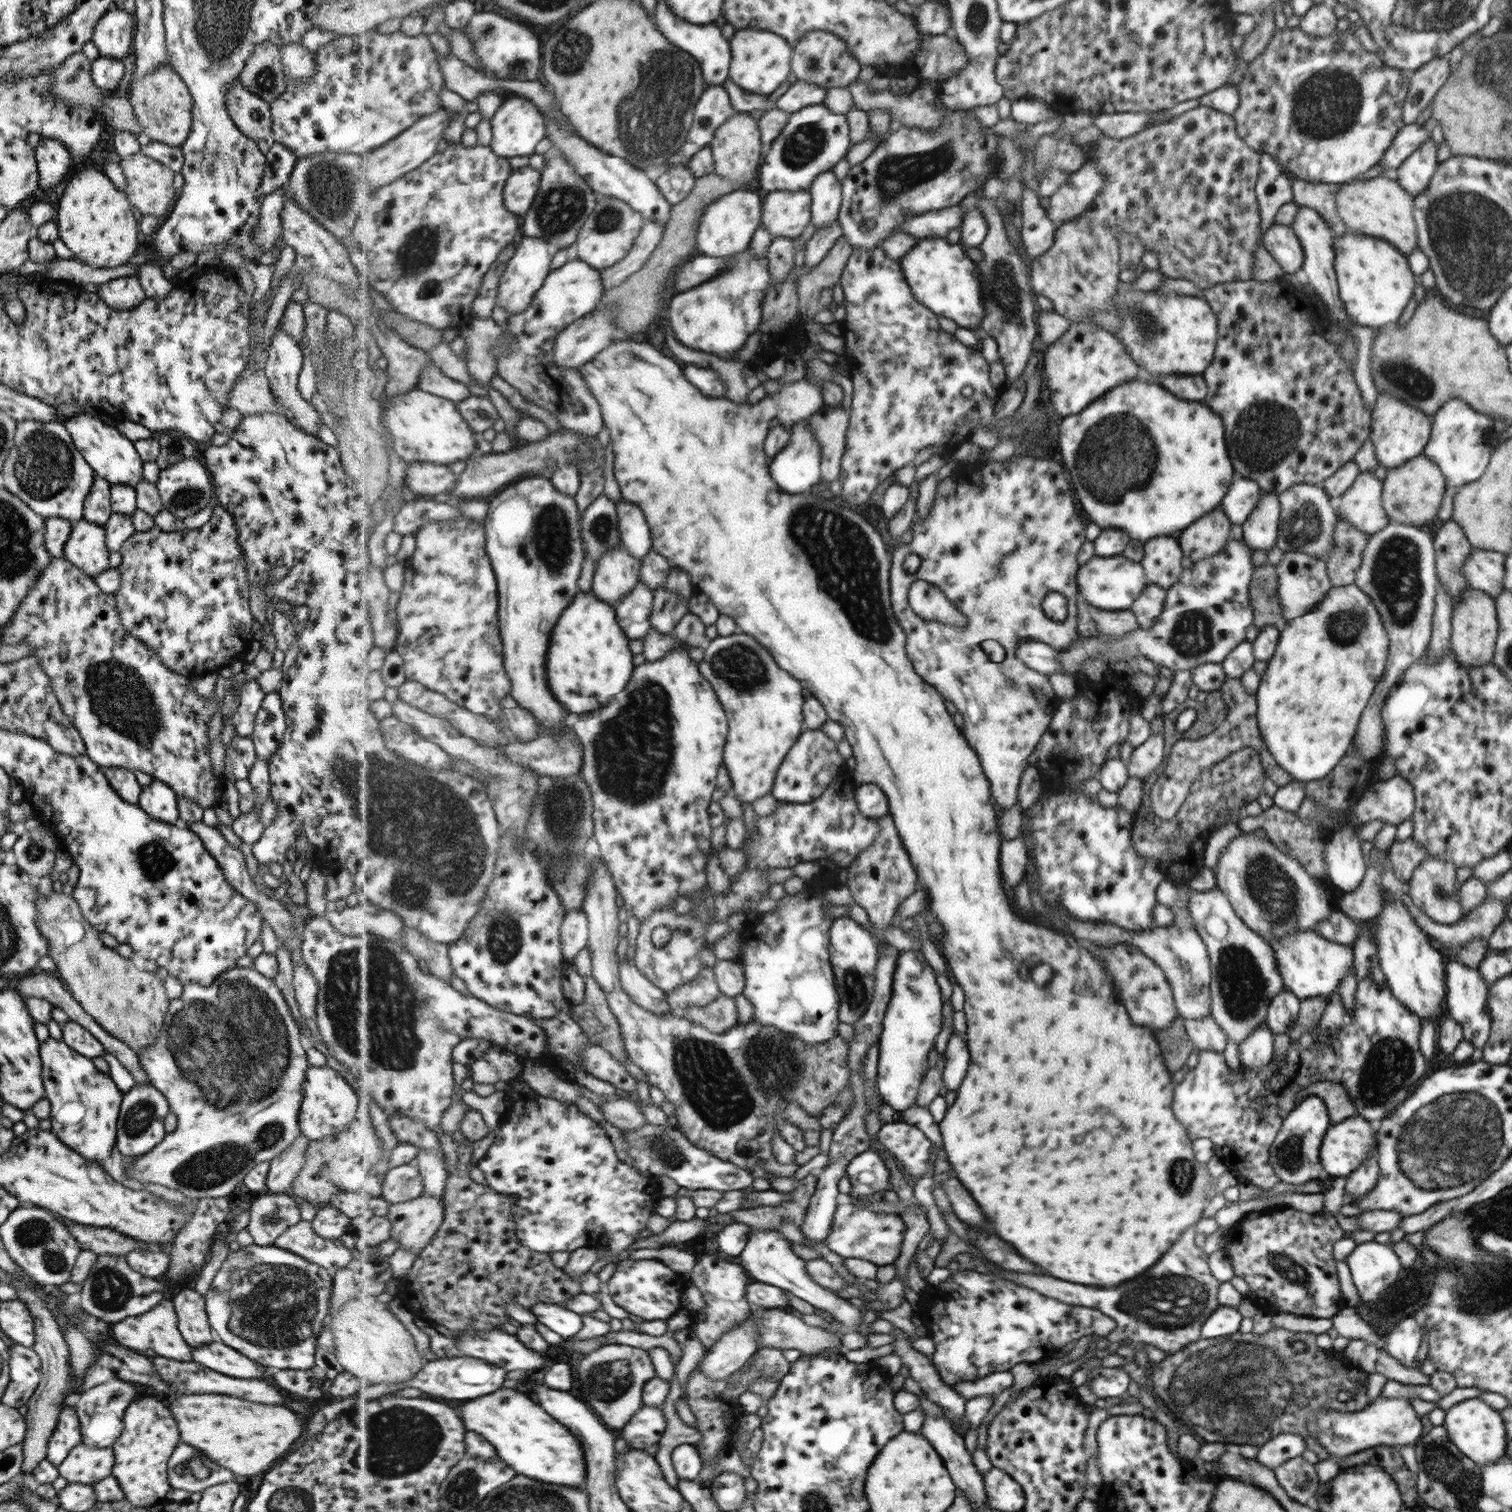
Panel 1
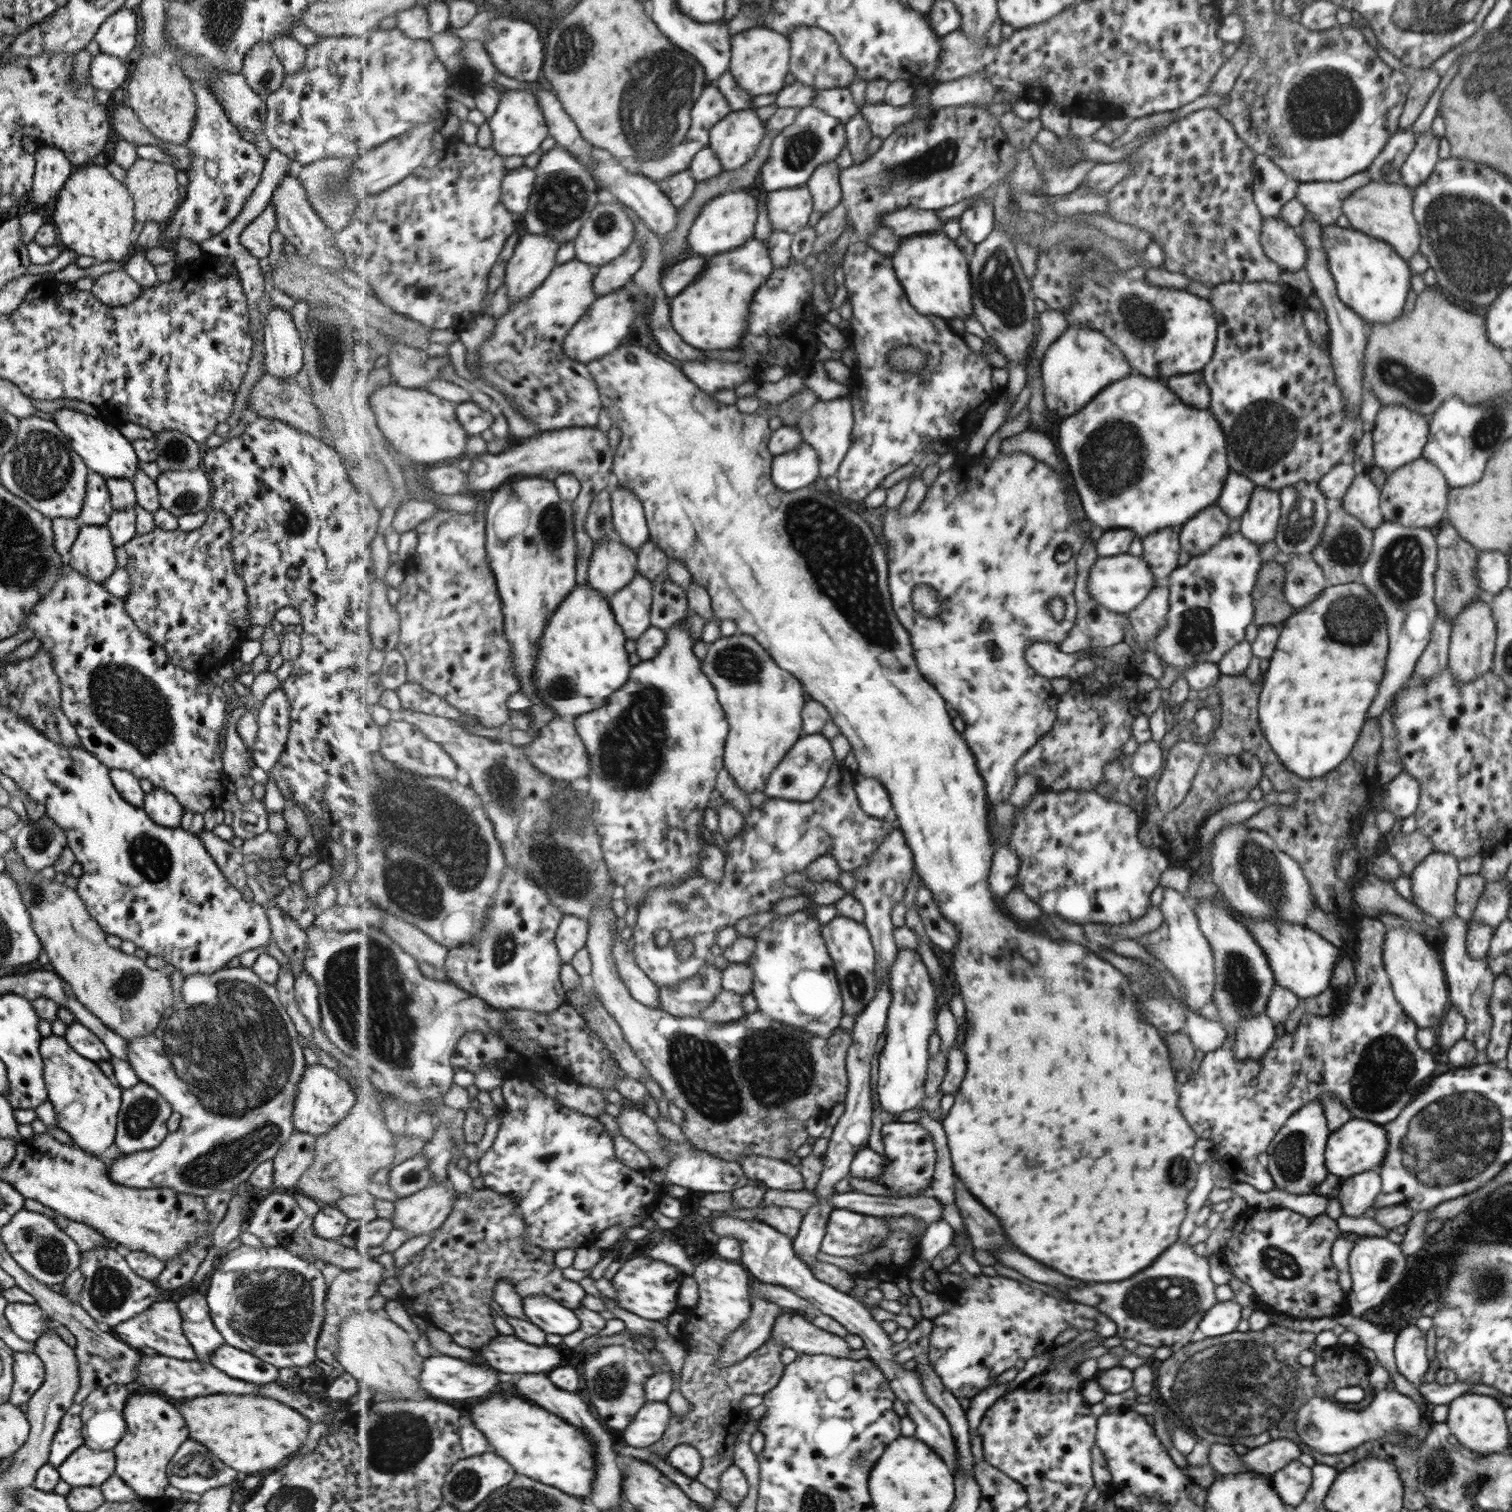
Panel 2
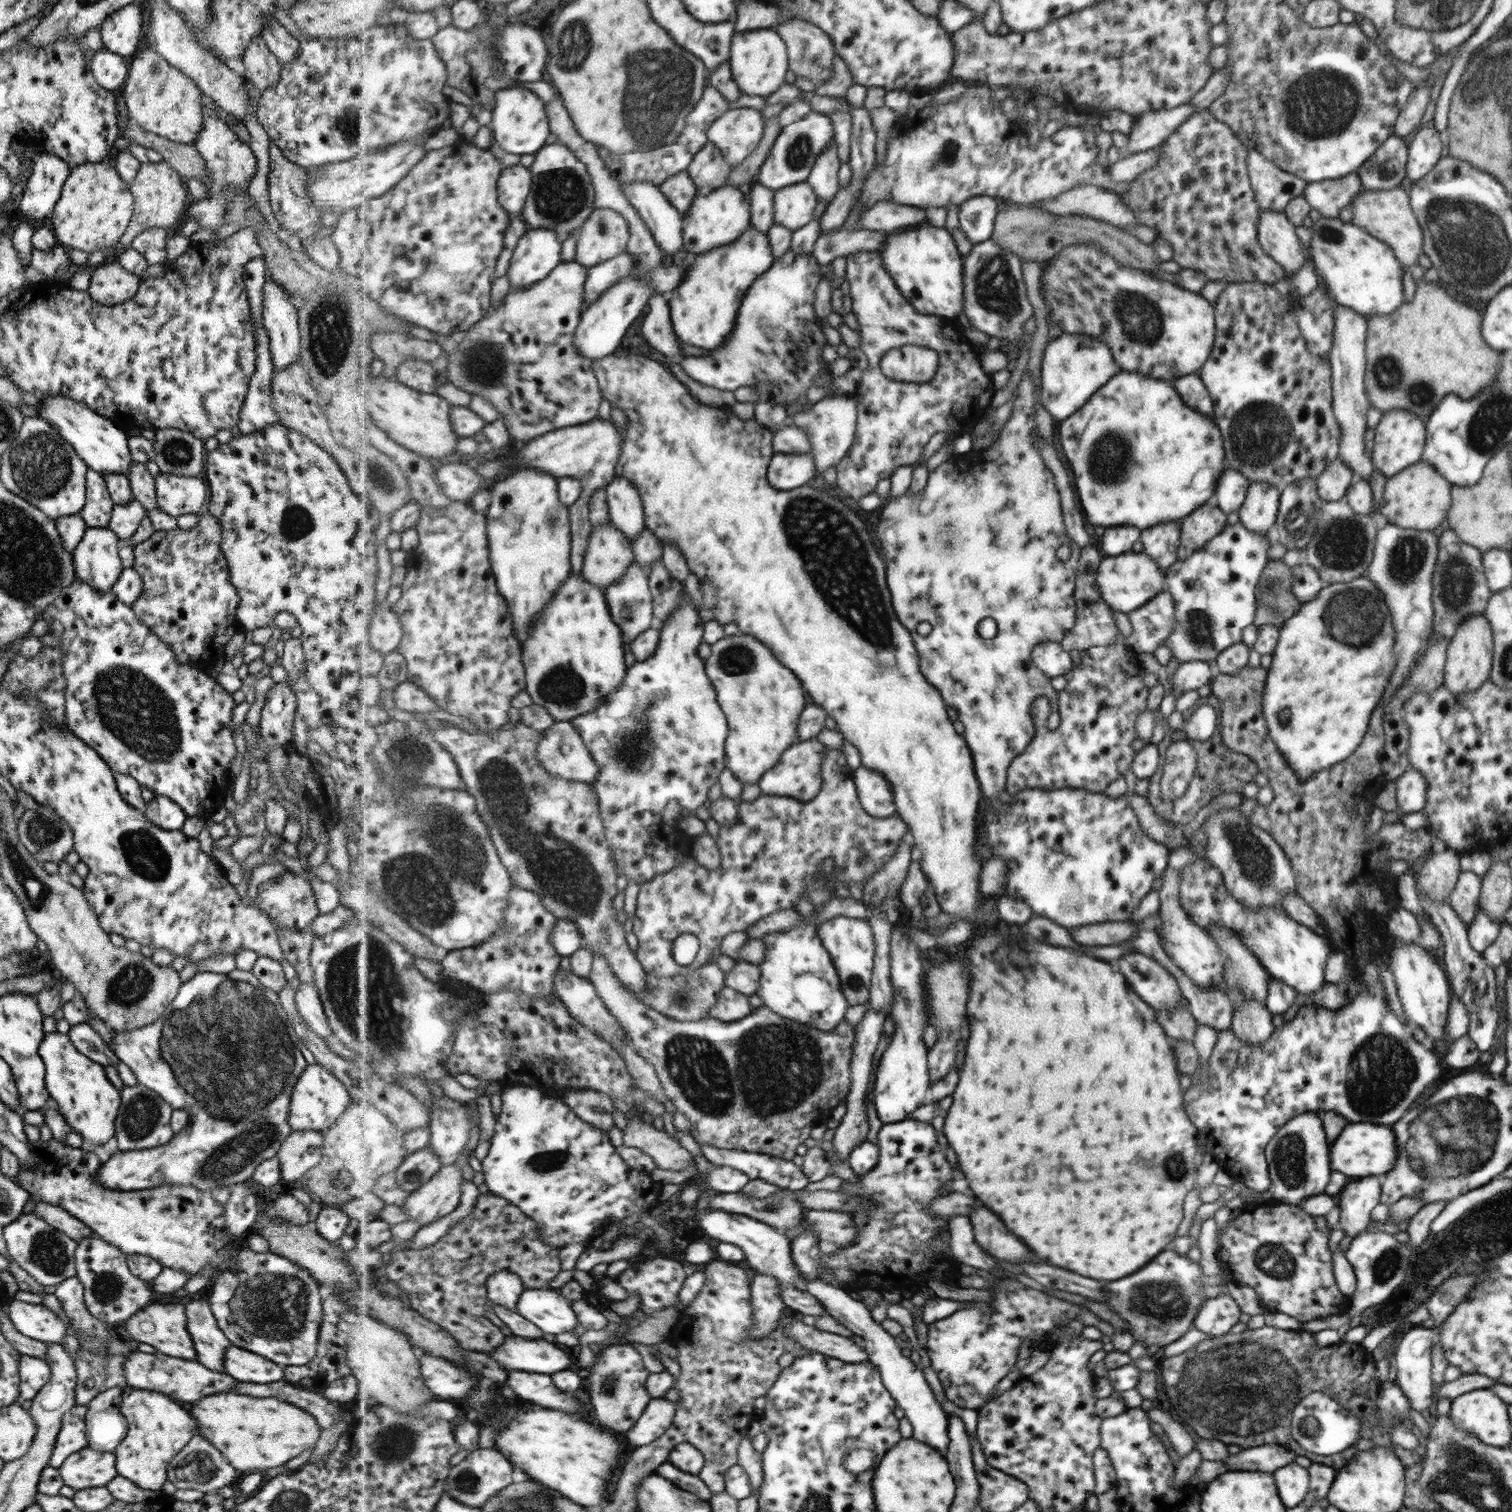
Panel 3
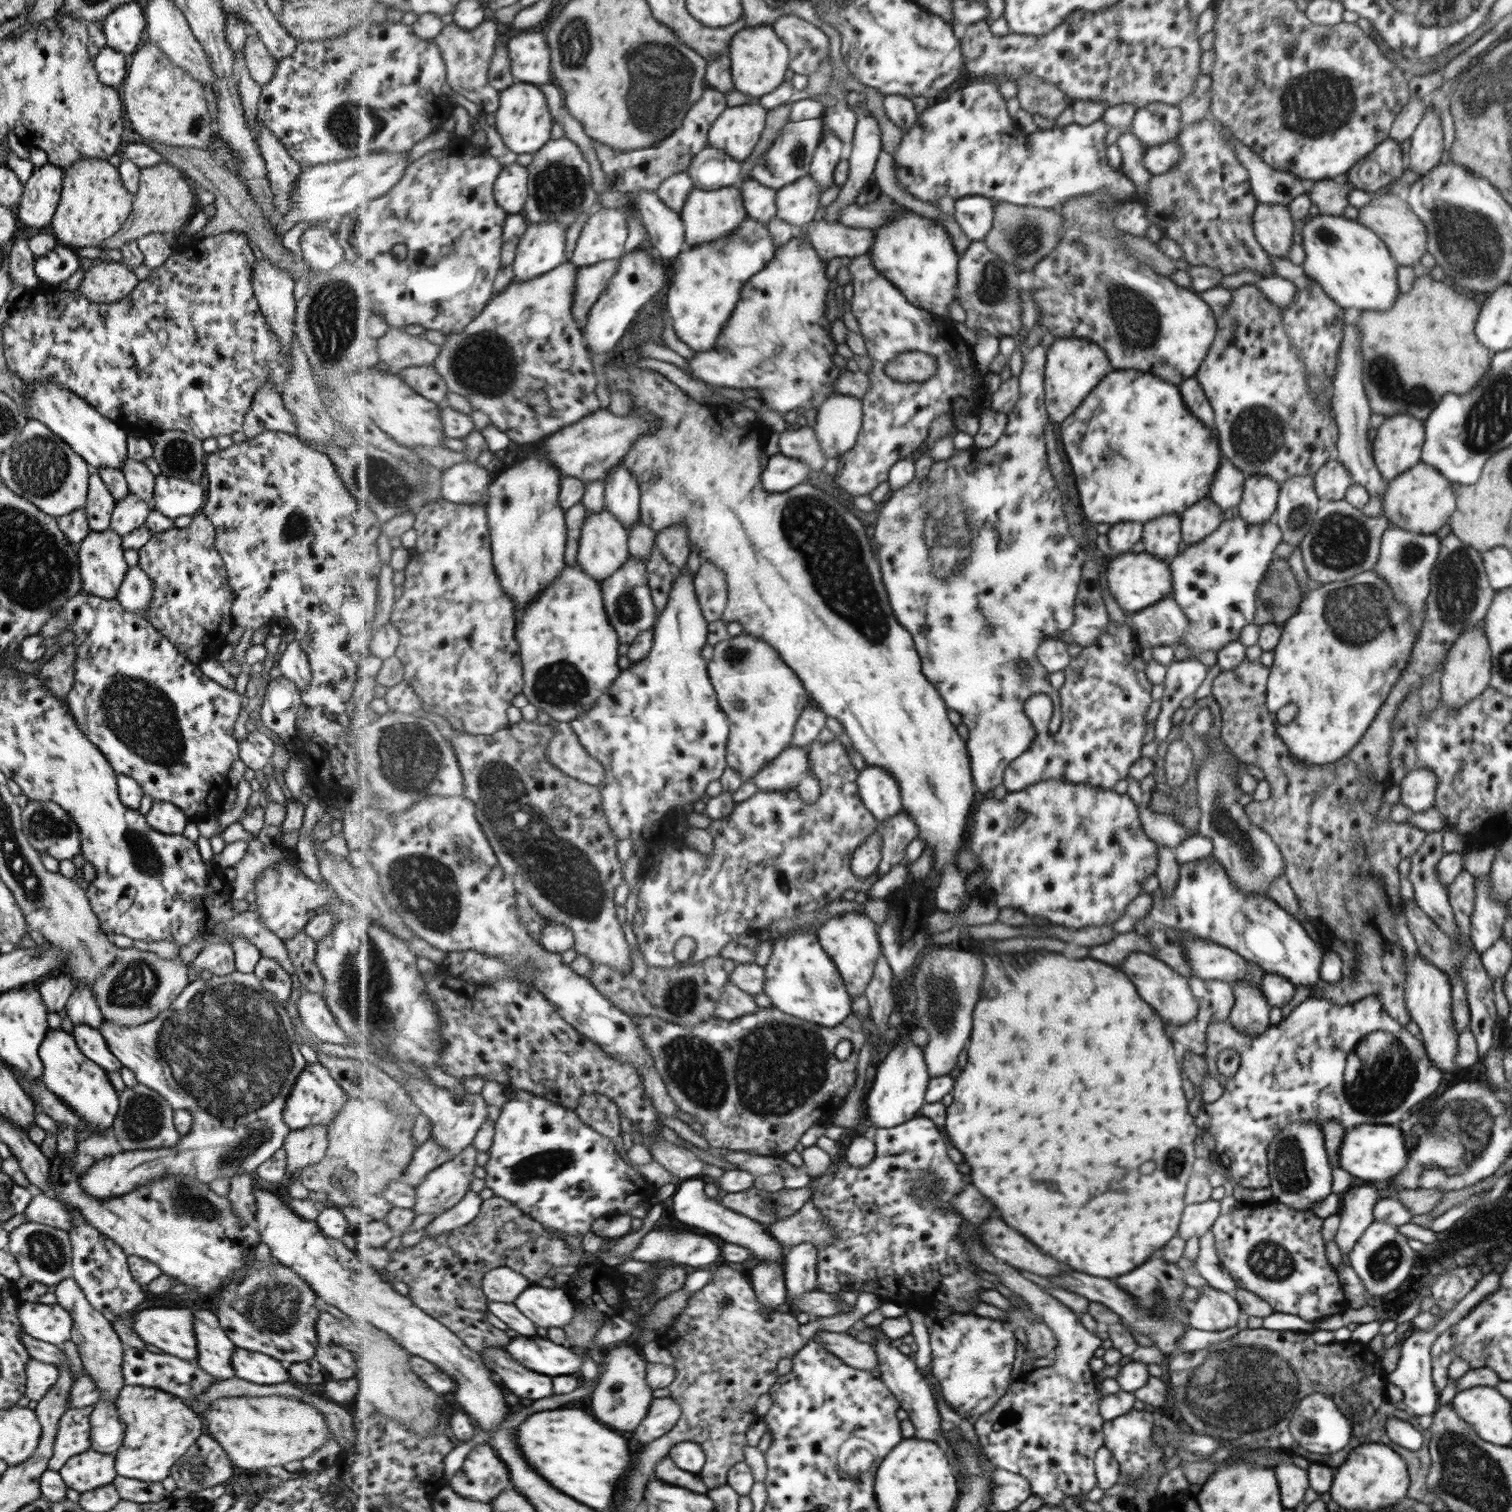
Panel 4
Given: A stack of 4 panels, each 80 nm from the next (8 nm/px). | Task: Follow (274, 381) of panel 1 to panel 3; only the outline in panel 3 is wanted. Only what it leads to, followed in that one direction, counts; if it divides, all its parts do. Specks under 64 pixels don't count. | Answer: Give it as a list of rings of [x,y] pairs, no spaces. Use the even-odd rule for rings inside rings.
[[[274,280],[264,281],[261,324],[267,332],[274,371],[300,360],[297,313],[291,298]]]

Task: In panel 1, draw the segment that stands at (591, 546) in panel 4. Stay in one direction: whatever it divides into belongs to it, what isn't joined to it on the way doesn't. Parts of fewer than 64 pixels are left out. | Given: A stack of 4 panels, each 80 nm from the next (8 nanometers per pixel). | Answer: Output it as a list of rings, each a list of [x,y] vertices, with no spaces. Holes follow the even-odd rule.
[[[625,546],[608,550],[601,560],[596,563],[596,573],[592,592],[611,605],[617,605],[623,600],[642,580],[642,561],[635,558]]]

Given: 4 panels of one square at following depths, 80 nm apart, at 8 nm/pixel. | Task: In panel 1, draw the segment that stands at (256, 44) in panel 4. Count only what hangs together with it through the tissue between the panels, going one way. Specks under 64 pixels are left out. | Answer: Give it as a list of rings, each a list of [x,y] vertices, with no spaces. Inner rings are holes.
[[[270,41],[255,46],[237,79],[251,94],[268,104],[279,98],[286,87],[279,47]]]

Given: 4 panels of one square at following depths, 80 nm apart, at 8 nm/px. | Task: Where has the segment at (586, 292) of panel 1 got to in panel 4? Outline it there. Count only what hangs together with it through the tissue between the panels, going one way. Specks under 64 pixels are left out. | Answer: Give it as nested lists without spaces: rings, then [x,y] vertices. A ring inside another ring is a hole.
[[[565,262],[550,273],[544,274],[539,278],[521,282],[515,280],[501,294],[494,295],[489,304],[483,309],[483,312],[473,321],[463,332],[454,332],[447,335],[439,357],[435,361],[435,368],[439,376],[447,382],[450,392],[461,394],[467,397],[475,410],[485,412],[491,418],[491,425],[497,426],[501,432],[505,432],[509,438],[520,444],[529,444],[529,442],[538,442],[543,436],[550,436],[559,430],[566,429],[577,422],[583,421],[587,416],[594,414],[601,409],[601,402],[597,398],[597,375],[594,368],[594,359],[590,351],[586,348],[583,330],[579,322],[574,317],[574,296],[576,285],[578,284],[578,272],[581,267],[571,262]]]

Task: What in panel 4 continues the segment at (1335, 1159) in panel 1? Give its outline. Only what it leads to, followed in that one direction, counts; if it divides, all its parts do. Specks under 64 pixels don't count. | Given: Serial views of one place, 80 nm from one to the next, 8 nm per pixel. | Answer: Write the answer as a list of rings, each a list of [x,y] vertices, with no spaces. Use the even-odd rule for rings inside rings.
[[[1363,1123],[1346,1130],[1341,1148],[1338,1150],[1337,1167],[1355,1177],[1359,1182],[1387,1181],[1397,1176],[1407,1160],[1409,1149],[1403,1142],[1404,1135],[1401,1129],[1395,1125],[1376,1125],[1375,1123]]]

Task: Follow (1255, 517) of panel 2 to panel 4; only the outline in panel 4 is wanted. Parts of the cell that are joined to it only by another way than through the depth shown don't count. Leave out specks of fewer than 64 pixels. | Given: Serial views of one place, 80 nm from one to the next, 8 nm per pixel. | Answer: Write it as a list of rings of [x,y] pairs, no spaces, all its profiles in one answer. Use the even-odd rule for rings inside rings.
[[[1266,475],[1245,476],[1242,499],[1236,506],[1238,516],[1250,524],[1262,525],[1267,522],[1269,516],[1276,512],[1277,490],[1279,486],[1275,484],[1275,480],[1269,479]]]

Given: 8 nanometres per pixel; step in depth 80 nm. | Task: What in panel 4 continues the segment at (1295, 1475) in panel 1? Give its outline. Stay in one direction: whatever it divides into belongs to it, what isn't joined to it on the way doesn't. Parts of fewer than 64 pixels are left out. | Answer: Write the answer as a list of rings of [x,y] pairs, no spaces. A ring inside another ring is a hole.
[[[1279,1463],[1274,1468],[1274,1474],[1279,1474],[1279,1486],[1283,1486],[1283,1506],[1294,1509],[1305,1490],[1307,1490],[1307,1474],[1305,1470],[1291,1463]]]

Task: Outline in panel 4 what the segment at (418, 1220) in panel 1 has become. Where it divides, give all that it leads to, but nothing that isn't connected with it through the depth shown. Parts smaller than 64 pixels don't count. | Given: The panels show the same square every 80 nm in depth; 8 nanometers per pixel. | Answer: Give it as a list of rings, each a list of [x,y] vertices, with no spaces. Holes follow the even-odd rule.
[[[474,1145],[468,1146],[457,1158],[451,1158],[430,1172],[416,1187],[418,1199],[414,1211],[417,1214],[440,1215],[457,1206],[470,1192],[479,1153]]]

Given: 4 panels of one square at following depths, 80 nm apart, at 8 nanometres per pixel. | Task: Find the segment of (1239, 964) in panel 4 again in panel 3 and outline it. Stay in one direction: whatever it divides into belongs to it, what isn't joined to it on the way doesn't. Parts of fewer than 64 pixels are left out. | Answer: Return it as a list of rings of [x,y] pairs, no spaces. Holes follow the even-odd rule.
[[[1167,864],[1161,877],[1162,885],[1157,892],[1160,917],[1158,941],[1171,963],[1190,978],[1193,984],[1200,988],[1216,987],[1222,980],[1227,959],[1222,956],[1222,951],[1218,949],[1214,939],[1182,909],[1182,904],[1179,903],[1180,871],[1173,870]]]

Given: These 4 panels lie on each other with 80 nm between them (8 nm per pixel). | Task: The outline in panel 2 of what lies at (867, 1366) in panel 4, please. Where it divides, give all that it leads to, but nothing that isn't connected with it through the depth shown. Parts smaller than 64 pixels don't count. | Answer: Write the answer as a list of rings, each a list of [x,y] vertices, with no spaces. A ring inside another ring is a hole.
[[[785,1311],[779,1316],[771,1339],[783,1343],[783,1346],[793,1349],[797,1354],[849,1358],[853,1351],[845,1338],[817,1328],[805,1316],[793,1315],[792,1311]]]

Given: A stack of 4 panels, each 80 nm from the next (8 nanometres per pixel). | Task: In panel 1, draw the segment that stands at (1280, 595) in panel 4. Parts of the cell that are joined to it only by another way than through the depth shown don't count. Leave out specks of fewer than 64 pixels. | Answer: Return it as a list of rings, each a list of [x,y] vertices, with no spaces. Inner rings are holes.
[[[1273,565],[1255,567],[1248,586],[1248,599],[1253,608],[1253,626],[1280,625],[1282,612],[1276,595],[1277,575]]]

